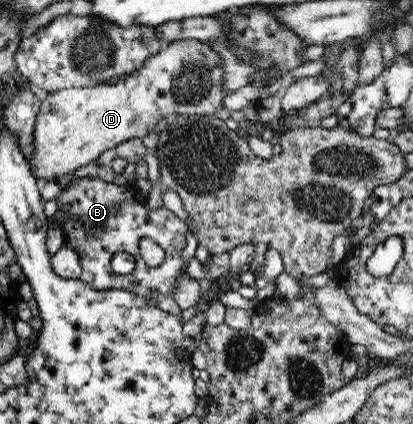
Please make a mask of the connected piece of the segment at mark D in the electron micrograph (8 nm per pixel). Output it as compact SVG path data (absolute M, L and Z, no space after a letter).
M184 39L166 44L158 54L154 54L140 69L119 80L93 87L78 87L55 90L41 101L35 120L32 140L32 158L29 165L38 184L58 180L73 173L80 166L91 164L102 152L116 148L118 144L131 139L143 139L154 131L162 120L174 115L214 115L222 108L224 96L230 91L222 87L224 74L221 58L208 43L197 39Z

